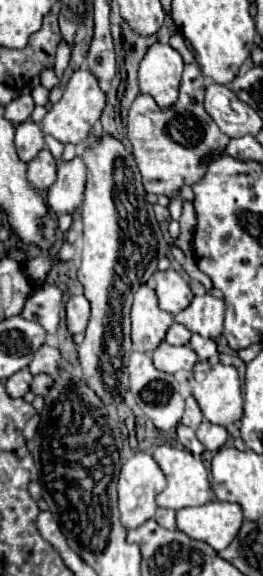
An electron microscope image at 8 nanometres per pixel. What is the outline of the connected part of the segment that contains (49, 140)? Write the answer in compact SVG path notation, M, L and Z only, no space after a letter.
M44 134L44 140L46 140L46 146L50 148L52 156L60 162L60 160L62 160L62 152L64 152L64 144L62 144L62 142L58 142L56 138L52 138L50 134Z

